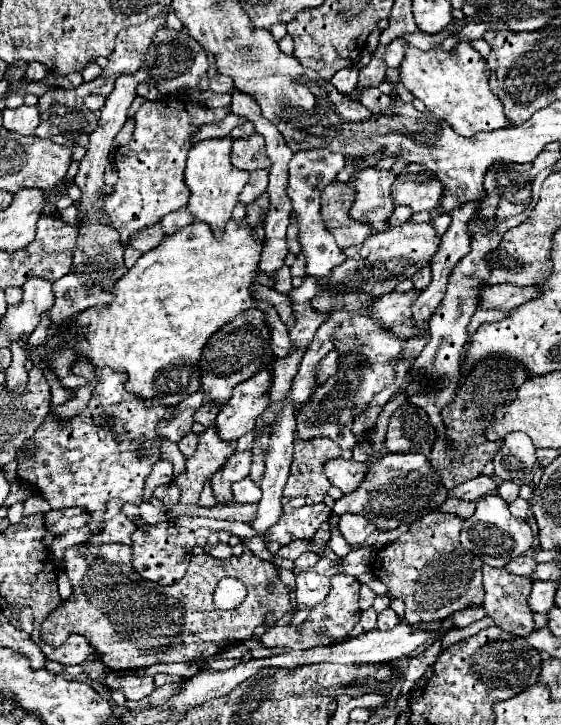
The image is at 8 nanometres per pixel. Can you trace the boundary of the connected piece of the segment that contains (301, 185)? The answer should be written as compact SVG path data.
M322 149L298 151L290 159L290 181L288 181L288 197L294 207L294 215L300 223L300 245L302 253L306 255L306 273L318 279L326 279L330 271L340 265L346 255L338 249L330 231L326 231L324 221L320 217L320 195L324 187L346 167L346 159L340 153L330 153Z

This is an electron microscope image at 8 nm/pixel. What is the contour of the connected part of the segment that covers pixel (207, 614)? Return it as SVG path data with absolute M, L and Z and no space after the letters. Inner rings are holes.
M112 543L102 547L68 547L64 553L64 573L68 575L74 593L58 607L52 615L42 623L42 639L50 645L62 645L70 633L78 633L88 639L94 647L98 659L110 667L112 671L136 671L156 663L200 663L214 657L224 645L240 639L250 639L254 635L254 627L262 623L266 611L272 611L276 617L282 617L284 611L290 609L290 595L286 585L280 581L276 569L252 555L252 551L244 551L240 557L232 555L228 559L216 559L212 555L192 555L190 567L186 575L176 585L156 585L142 579L132 567L132 551L128 545ZM222 577L236 577L248 589L248 597L244 603L232 611L220 611L214 607L212 593L216 583ZM268 583L274 583L276 589L270 591Z

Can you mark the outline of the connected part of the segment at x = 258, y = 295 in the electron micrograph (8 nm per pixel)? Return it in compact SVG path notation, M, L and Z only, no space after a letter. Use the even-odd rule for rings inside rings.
M252 285L250 291L252 291L252 297L254 297L254 299L266 299L266 301L276 309L276 313L280 315L280 319L282 319L288 327L294 325L292 303L290 303L290 299L288 299L286 295L278 293L278 291L272 289L272 287L258 287L258 285Z

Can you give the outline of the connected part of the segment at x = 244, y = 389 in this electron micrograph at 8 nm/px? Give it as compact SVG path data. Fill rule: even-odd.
M264 369L234 387L230 401L222 405L220 417L216 419L216 431L222 441L236 441L238 437L254 429L254 419L270 403L270 399L266 397L270 385L272 373Z

